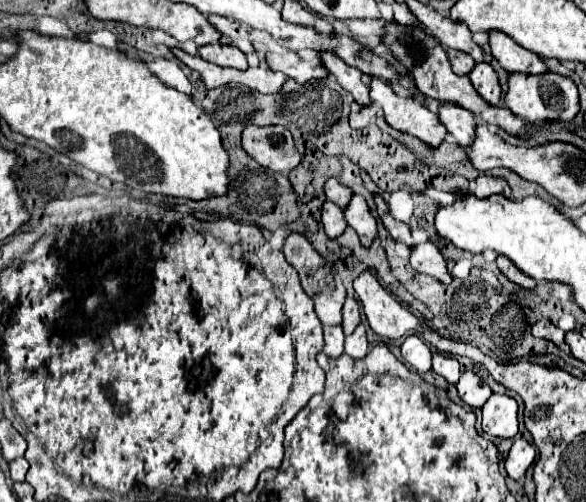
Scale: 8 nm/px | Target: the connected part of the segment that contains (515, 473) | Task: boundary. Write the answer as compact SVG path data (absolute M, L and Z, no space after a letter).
M515 439L507 459L505 459L505 469L511 479L521 479L529 465L535 461L535 449L525 441L525 439Z

